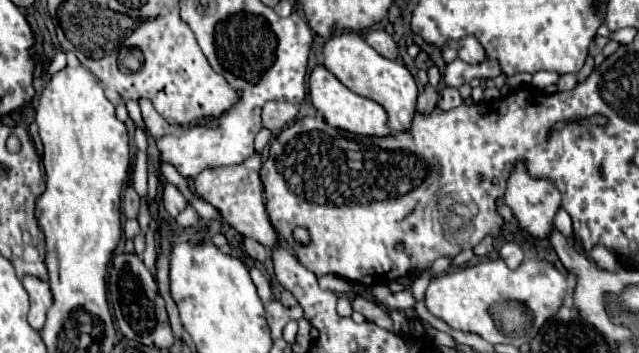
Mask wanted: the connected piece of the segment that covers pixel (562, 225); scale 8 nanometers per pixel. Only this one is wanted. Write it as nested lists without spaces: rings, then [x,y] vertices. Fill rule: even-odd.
[[[559,208],[559,212],[555,214],[555,226],[559,232],[563,232],[563,236],[569,238],[573,226],[571,226],[571,216],[565,212],[565,208]]]

